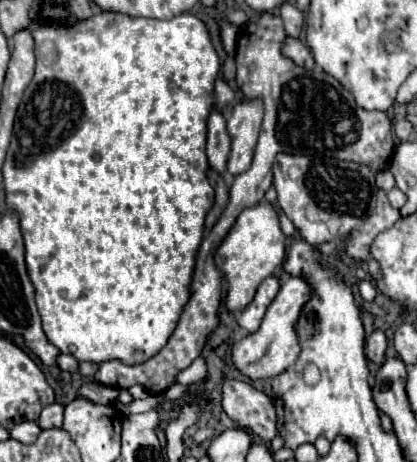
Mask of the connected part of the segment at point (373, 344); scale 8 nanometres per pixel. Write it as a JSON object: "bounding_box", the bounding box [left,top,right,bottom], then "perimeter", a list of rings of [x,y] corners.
{"bounding_box":[366,330,386,364],"perimeter":[[[376,330],[366,340],[366,356],[368,356],[370,362],[382,364],[384,362],[384,354],[386,354],[386,336],[384,336],[384,332]]]}

